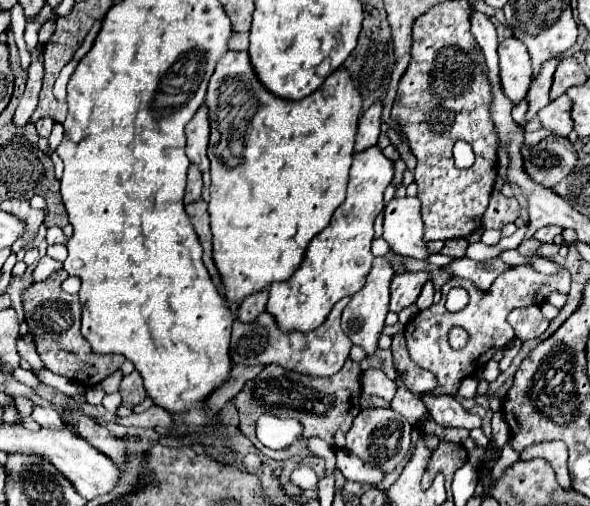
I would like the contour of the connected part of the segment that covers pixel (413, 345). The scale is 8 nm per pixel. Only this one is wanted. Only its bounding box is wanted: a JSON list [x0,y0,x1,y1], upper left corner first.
[405,264,571,396]

